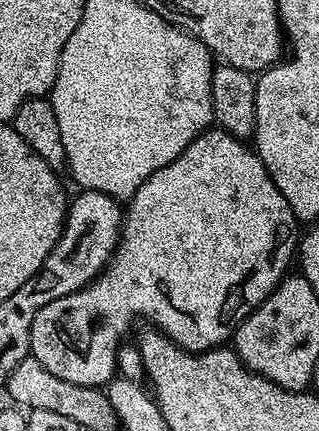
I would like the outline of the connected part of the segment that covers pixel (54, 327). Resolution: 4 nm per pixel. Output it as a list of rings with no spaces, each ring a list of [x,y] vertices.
[[[214,126],[205,132],[201,132],[197,138],[168,166],[156,170],[143,182],[136,190],[136,194],[131,196],[124,208],[124,219],[122,222],[122,234],[118,241],[118,249],[114,251],[114,256],[102,270],[102,275],[93,284],[87,284],[79,292],[68,294],[64,298],[56,298],[56,302],[48,302],[30,327],[30,355],[35,356],[42,365],[56,378],[64,378],[64,382],[72,382],[80,386],[106,386],[116,376],[117,352],[124,343],[126,331],[134,324],[134,319],[139,316],[142,320],[151,320],[153,327],[162,332],[179,348],[186,349],[187,352],[206,352],[209,348],[216,348],[225,345],[227,341],[237,332],[250,313],[255,312],[272,294],[272,290],[282,281],[282,277],[287,275],[286,252],[282,247],[294,236],[296,221],[294,211],[288,206],[284,194],[276,190],[276,182],[268,174],[264,162],[258,157],[257,152],[249,143],[238,140],[235,136],[230,136],[223,132],[221,128]]]

